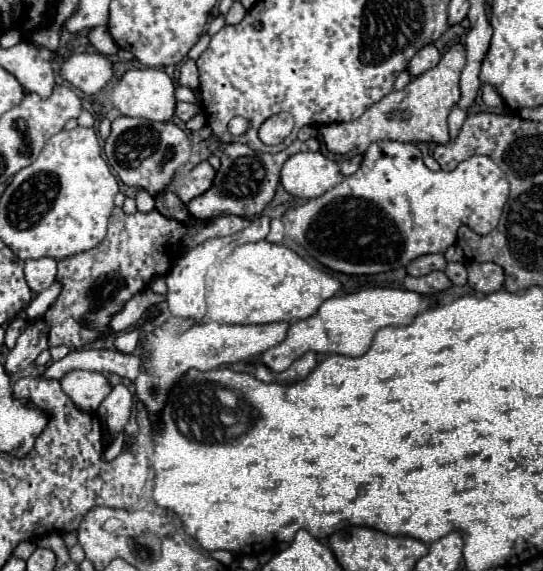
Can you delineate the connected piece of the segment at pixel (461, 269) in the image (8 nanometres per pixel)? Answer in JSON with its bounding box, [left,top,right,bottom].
[445,263,467,285]

